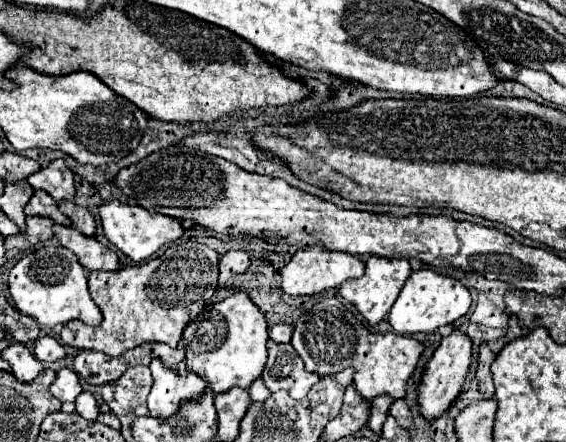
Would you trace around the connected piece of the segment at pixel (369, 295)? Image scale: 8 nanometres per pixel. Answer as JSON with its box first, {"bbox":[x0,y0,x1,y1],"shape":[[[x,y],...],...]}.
{"bbox":[339,255,411,325],"shape":[[[371,255],[365,263],[365,275],[359,279],[345,281],[339,287],[339,293],[341,293],[341,297],[345,297],[349,303],[353,303],[359,309],[359,313],[369,321],[369,325],[375,325],[389,315],[389,311],[409,275],[411,275],[411,265],[407,259],[377,259],[375,255]]]}

